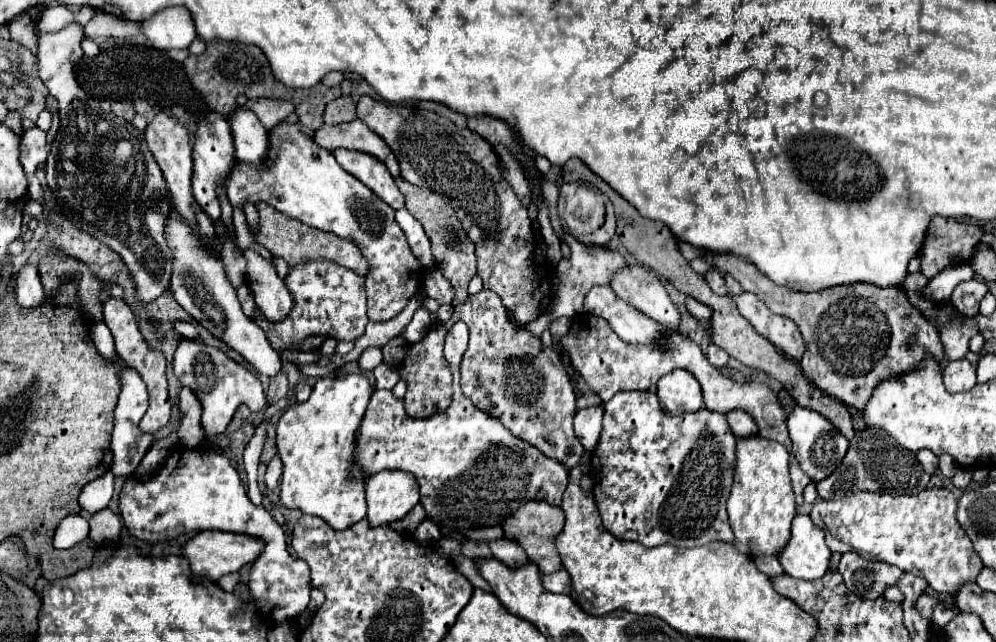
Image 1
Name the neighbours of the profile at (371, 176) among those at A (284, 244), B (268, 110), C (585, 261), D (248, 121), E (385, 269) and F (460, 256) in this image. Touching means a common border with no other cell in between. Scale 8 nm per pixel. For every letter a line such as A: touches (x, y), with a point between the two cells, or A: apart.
A: apart
B: apart
C: apart
D: apart
E: touches (362, 182)
F: touches (400, 192)

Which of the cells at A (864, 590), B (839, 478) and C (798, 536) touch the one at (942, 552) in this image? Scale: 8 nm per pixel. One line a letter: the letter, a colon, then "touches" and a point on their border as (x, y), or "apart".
A: touches (874, 560)
B: touches (874, 492)
C: touches (822, 532)

